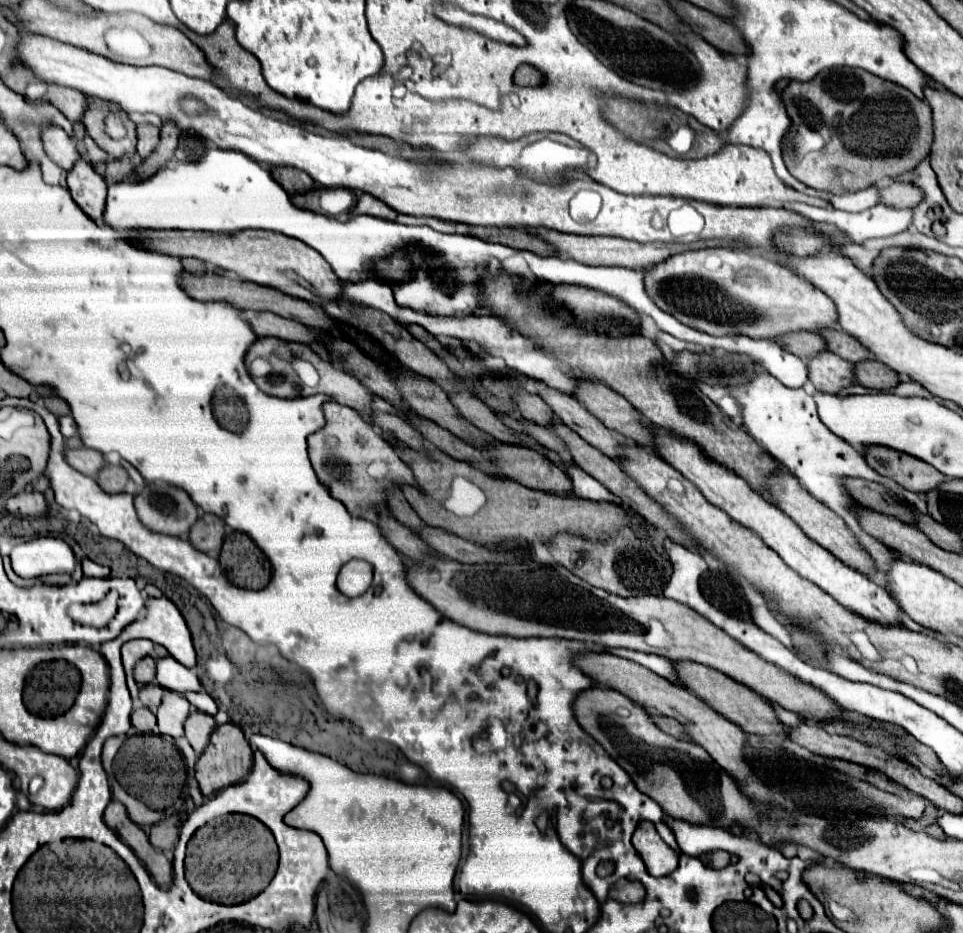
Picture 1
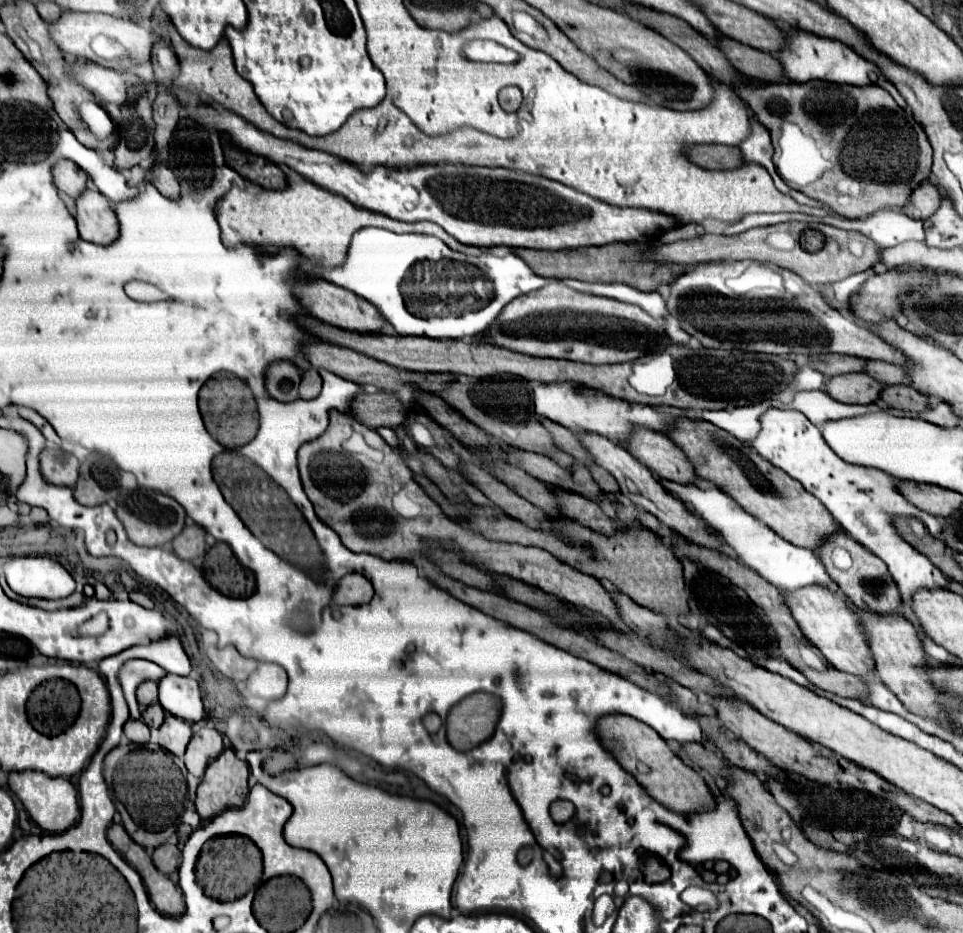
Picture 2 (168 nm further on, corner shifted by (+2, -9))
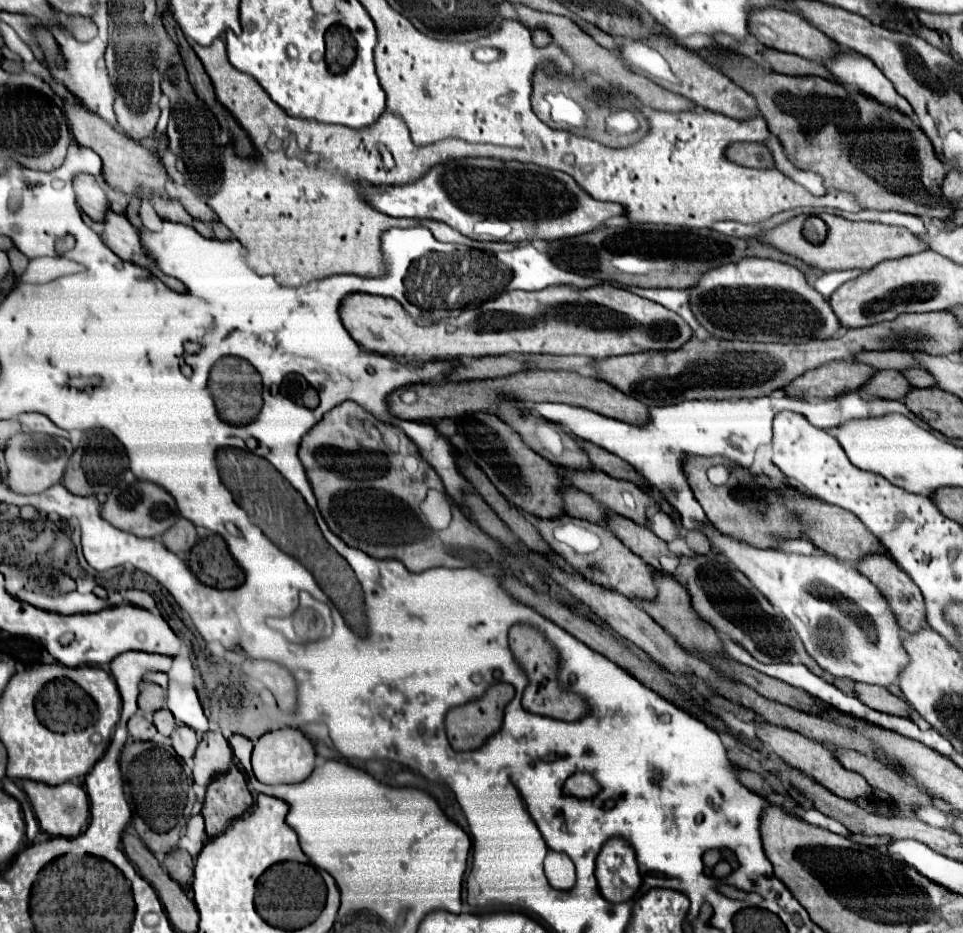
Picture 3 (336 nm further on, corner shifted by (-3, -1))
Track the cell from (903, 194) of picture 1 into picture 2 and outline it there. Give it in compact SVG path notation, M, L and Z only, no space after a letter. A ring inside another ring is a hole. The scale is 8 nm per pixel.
M920 183L918 189L910 193L910 199L902 207L902 211L910 219L928 219L940 205L940 189L932 183Z

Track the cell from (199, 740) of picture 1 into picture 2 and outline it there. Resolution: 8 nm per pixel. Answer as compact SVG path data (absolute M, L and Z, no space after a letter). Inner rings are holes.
M208 727L196 729L196 733L192 735L186 747L186 755L184 755L186 769L198 779L202 779L206 765L212 759L216 759L222 753L222 749L224 749L222 735L216 729L208 729Z

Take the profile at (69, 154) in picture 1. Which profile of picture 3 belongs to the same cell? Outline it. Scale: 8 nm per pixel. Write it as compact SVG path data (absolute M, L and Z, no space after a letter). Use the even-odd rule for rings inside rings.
M77 175L75 177L75 193L77 193L77 203L85 213L101 223L105 219L105 213L109 211L109 199L105 197L103 189L99 187L97 179L93 175Z

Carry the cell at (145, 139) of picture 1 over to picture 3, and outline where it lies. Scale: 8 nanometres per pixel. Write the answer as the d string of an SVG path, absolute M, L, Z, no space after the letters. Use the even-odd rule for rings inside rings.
M169 183L169 185L167 185L167 191L169 191L175 199L179 199L179 201L185 205L185 209L187 209L195 219L199 219L199 221L203 221L203 223L215 223L215 221L217 221L215 211L213 211L207 203L203 203L197 195L185 191L185 187L181 187L181 185L177 185L177 183Z

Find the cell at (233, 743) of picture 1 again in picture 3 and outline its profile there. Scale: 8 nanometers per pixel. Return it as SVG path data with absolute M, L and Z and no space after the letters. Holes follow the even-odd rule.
M233 767L225 775L219 775L209 787L203 801L203 819L207 837L221 835L233 819L239 819L253 805L253 797L247 789L243 773Z

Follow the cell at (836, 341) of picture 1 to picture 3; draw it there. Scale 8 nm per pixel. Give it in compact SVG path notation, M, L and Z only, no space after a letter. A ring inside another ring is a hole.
M915 367L915 369L903 371L903 373L905 373L905 377L911 381L911 385L913 385L913 387L937 387L935 377L933 377L927 369Z

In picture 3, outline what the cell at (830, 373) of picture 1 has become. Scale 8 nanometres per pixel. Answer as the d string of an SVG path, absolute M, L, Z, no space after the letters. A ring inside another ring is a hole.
M879 371L875 373L869 383L865 387L861 387L863 391L877 395L881 399L903 399L913 385L905 379L905 375L901 371Z

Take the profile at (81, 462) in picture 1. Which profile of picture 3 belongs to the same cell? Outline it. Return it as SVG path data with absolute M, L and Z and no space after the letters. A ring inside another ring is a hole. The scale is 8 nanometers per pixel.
M17 433L7 439L3 453L5 453L5 461L7 461L7 477L3 481L7 483L7 487L11 491L15 491L19 495L31 495L31 493L41 493L63 479L65 465L71 457L71 447L67 447L65 443L59 443L59 441L53 443L53 447L47 447L47 435Z

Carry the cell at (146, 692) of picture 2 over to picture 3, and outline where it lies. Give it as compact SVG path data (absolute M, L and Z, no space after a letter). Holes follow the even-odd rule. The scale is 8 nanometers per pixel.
M145 683L137 703L143 713L155 713L165 707L165 689L161 689L155 683Z

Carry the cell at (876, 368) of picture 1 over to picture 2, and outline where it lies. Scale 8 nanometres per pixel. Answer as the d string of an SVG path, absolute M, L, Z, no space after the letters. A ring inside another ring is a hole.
M884 385L884 389L880 391L880 399L894 409L902 409L902 411L922 411L928 407L928 399L926 395L918 393L912 385Z

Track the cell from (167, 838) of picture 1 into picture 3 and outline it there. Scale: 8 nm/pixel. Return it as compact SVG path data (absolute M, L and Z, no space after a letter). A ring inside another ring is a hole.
M171 851L165 859L163 859L163 867L167 869L167 873L171 875L171 879L175 879L181 887L187 887L191 885L193 881L193 859L187 851Z

